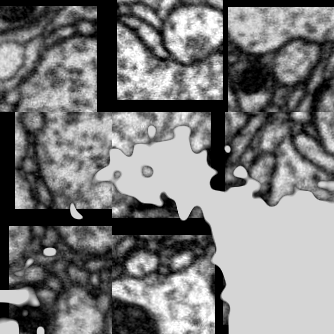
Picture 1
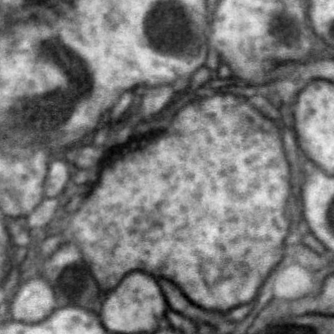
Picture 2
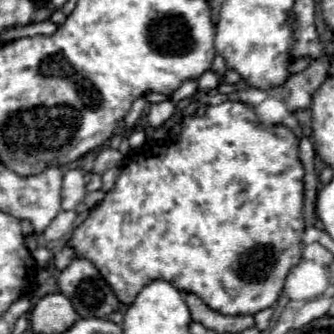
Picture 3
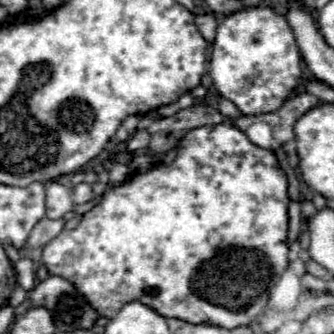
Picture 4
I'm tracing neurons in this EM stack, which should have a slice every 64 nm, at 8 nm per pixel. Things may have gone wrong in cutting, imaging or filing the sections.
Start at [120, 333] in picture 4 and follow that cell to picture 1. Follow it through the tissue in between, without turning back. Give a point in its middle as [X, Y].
[190, 32]

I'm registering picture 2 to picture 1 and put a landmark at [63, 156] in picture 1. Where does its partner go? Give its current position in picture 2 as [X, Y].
[263, 173]

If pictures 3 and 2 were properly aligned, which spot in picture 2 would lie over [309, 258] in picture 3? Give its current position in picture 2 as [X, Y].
[292, 256]

